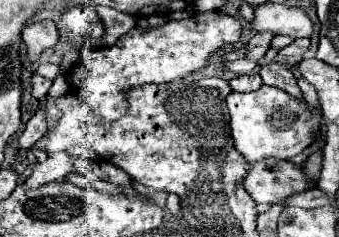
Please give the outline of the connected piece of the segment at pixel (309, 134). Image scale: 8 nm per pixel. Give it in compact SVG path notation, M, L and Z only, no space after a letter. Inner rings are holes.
M263 85L257 93L231 93L227 97L227 107L231 113L231 135L235 139L237 151L255 163L265 157L291 159L299 155L313 143L313 133L321 121L321 109L311 107L307 101L291 97L289 93Z

